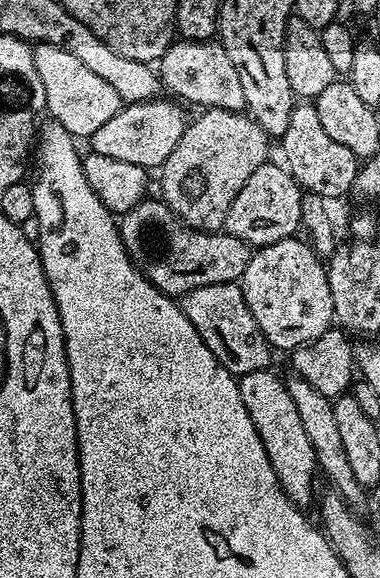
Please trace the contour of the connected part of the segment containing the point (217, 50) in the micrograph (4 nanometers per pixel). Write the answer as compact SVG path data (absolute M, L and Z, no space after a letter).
M175 40L157 61L156 72L162 79L165 92L175 93L170 94L175 98L183 97L178 98L183 102L191 101L194 105L202 105L198 107L227 109L233 113L245 110L246 100L240 88L240 75L236 75L236 67L232 67L232 59L228 59L220 43Z

